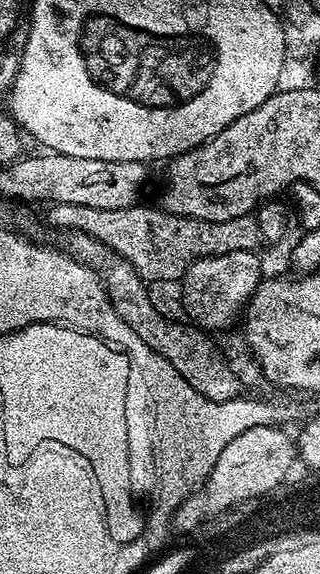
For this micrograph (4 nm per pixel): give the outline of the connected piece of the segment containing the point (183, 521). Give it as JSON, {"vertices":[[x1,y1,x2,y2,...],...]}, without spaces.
{"vertices":[[275,425,250,427,250,431,242,431,238,439,230,439,230,443,222,449,222,455,218,455,218,463,214,463,216,473,213,474,212,481,209,481,204,493,200,493,184,505,176,529,181,526,192,528,201,517,207,517,209,513,223,509,224,505,231,504,231,501,251,497,282,480,280,473,284,474,284,469,293,468,288,464,288,457,298,457,298,454,297,449,288,449,289,441,284,441,284,437,280,437,284,429,280,428,277,433,272,433,274,428]]}

